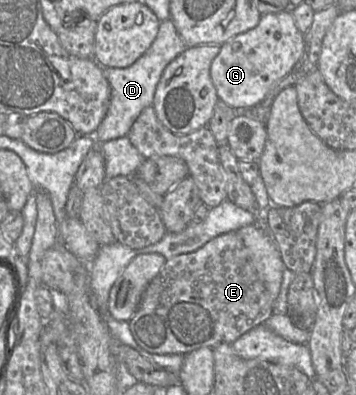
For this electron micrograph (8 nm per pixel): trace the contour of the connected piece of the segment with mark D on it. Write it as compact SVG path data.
M168 19L160 23L155 40L132 65L127 68L103 68L104 76L110 86L110 99L106 115L94 134L97 143L128 135L140 113L146 107L152 106L155 90L165 67L186 48L172 20Z

